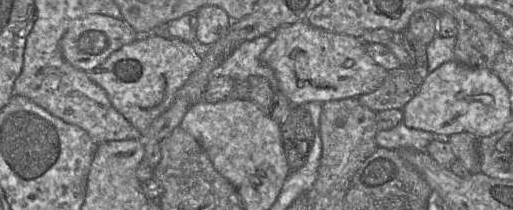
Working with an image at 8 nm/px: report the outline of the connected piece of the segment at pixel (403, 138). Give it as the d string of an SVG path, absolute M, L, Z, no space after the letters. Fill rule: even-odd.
M403 121L391 130L378 131L375 140L379 148L391 150L407 148L417 151L426 151L430 142L440 141L438 134L408 128Z

